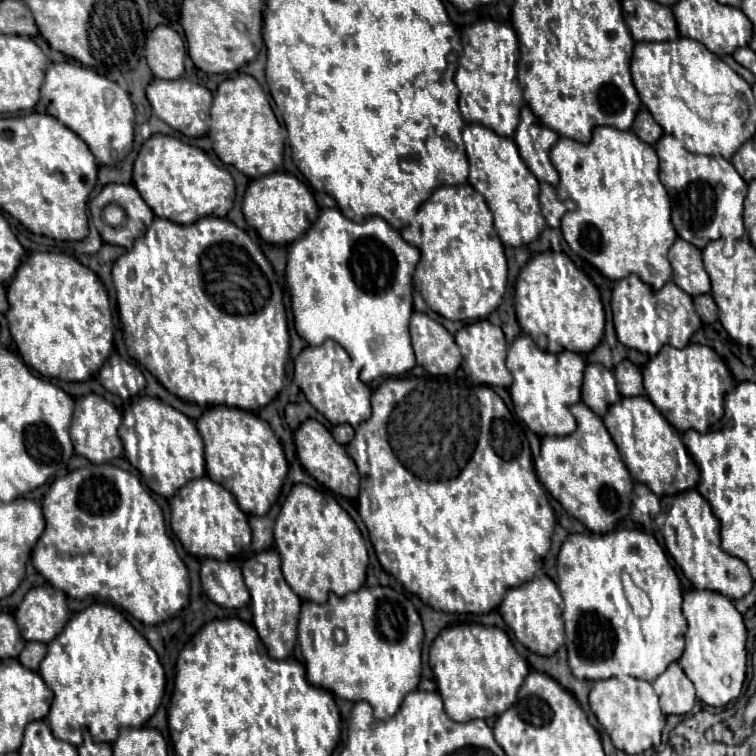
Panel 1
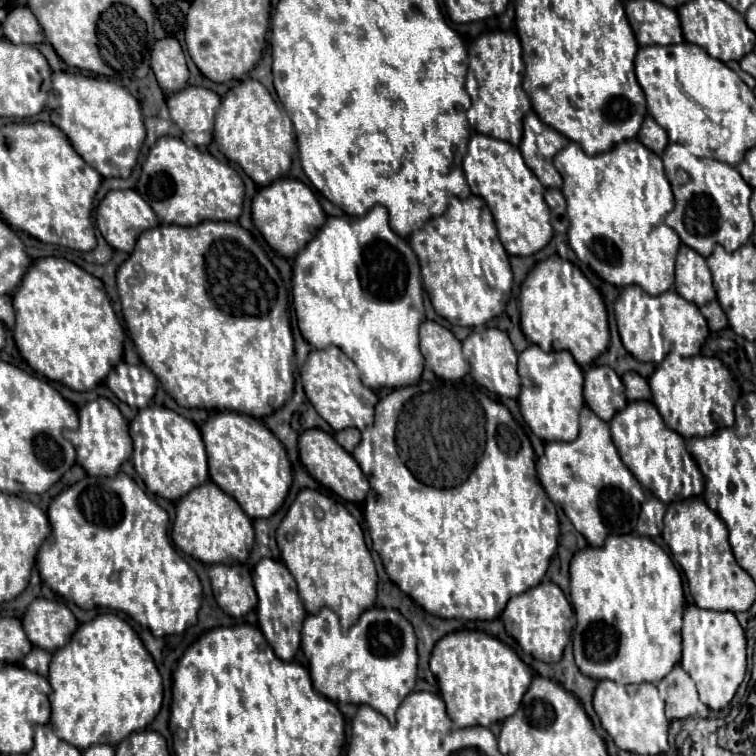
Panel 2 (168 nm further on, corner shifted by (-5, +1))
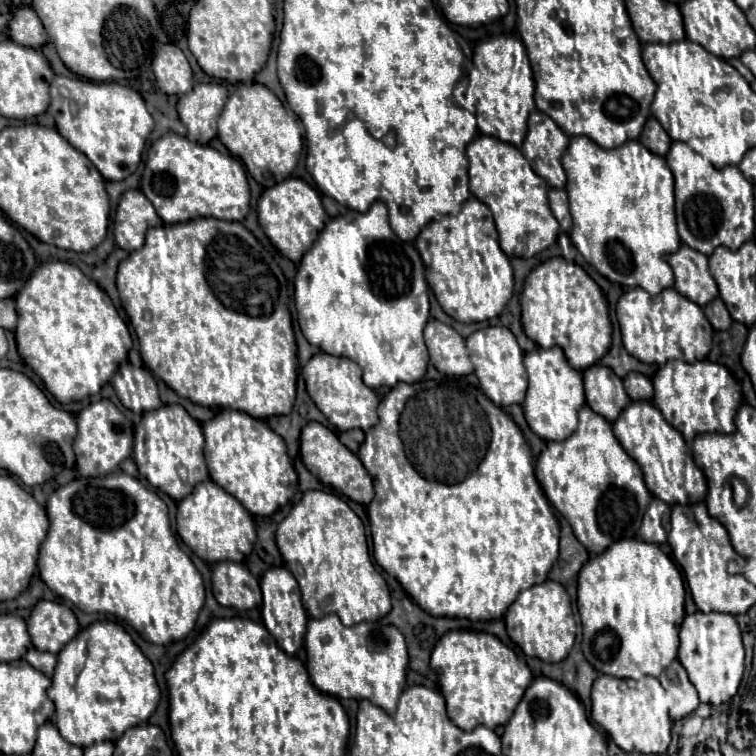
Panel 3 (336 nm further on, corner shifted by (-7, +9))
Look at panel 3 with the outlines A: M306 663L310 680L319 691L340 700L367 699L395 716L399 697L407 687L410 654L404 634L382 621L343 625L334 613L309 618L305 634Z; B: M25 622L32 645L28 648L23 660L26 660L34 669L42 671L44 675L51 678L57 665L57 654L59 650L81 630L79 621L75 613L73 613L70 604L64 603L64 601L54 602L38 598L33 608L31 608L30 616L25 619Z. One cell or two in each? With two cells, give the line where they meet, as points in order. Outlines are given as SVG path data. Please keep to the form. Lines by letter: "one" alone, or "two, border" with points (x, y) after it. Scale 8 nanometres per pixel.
A: one
B: two, border (31, 645), (39, 650), (47, 650), (56, 654)

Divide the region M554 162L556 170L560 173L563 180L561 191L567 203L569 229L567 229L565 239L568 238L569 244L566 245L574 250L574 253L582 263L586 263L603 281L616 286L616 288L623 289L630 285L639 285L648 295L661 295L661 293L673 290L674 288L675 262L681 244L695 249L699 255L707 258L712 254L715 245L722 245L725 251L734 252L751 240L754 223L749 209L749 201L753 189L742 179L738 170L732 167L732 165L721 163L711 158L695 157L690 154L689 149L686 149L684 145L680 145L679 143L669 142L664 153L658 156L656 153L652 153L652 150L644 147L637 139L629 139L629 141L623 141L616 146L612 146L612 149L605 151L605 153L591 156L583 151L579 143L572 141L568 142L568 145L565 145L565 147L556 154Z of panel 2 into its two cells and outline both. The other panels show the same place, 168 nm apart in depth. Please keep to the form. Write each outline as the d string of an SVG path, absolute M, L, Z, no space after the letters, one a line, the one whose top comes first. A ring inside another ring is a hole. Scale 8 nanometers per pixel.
M629 139L629 141L620 142L618 145L612 146L612 149L609 149L609 151L605 151L605 153L599 153L594 156L587 155L579 143L572 141L568 142L568 145L565 145L565 147L556 154L554 162L556 170L560 173L563 180L561 191L567 203L569 229L567 229L565 239L568 238L569 244L566 245L574 250L578 259L582 263L586 263L590 266L603 281L606 281L606 283L612 284L619 289L629 287L630 285L639 285L639 287L644 289L648 295L654 296L661 295L661 293L665 293L668 290L673 290L675 282L675 262L678 250L681 246L681 240L676 234L676 231L674 231L672 227L669 227L665 221L666 216L669 215L675 207L675 200L672 187L668 182L667 175L665 173L661 156L656 155L656 153L652 153L652 150L644 147L644 145L642 145L640 141L637 141L637 139Z
M672 142L666 146L661 158L675 200L675 207L665 221L676 231L681 244L707 258L715 245L734 252L751 240L754 223L749 201L753 189L735 167L711 158L695 157L684 145Z

